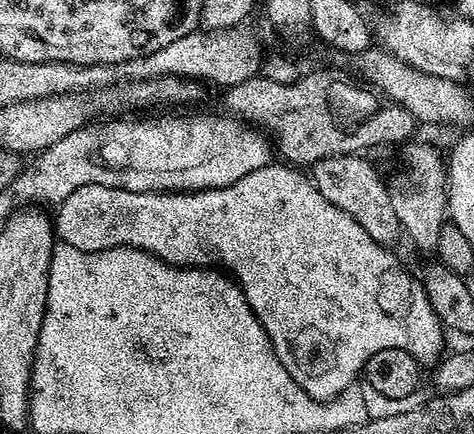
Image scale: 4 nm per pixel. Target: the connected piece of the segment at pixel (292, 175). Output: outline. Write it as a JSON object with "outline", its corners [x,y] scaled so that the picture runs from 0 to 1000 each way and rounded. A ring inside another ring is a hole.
{"outline":[[[574,373],[517,401],[500,419],[492,419],[473,433],[437,433],[430,442],[274,442],[253,433],[232,433],[230,429],[171,429],[146,447],[112,488],[112,523],[118,546],[131,560],[154,567],[173,581],[211,581],[230,576],[245,567],[255,571],[295,571],[300,581],[310,581],[319,590],[329,590],[333,599],[344,599],[363,613],[380,618],[432,618],[439,613],[468,613],[492,638],[500,661],[513,671],[513,687],[521,703],[538,719],[538,735],[555,753],[559,770],[593,843],[610,857],[610,871],[643,899],[665,922],[684,926],[703,922],[728,889],[759,873],[770,834],[795,811],[795,806],[854,806],[854,816],[871,816],[871,825],[886,834],[918,834],[928,827],[926,809],[935,802],[935,774],[939,758],[922,733],[914,705],[905,696],[901,673],[892,666],[890,652],[876,645],[842,611],[842,599],[831,590],[823,569],[787,558],[728,484],[703,475],[686,447],[677,447],[665,435],[662,422],[646,403],[639,406],[629,385],[608,382],[597,373]]]}

